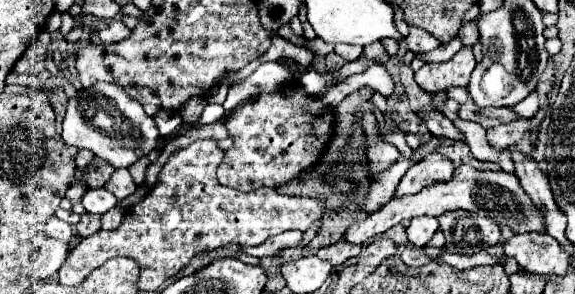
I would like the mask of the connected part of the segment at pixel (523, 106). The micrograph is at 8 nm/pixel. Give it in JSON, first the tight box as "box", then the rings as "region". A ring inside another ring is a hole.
{"box":[512,90,538,118],"region":[[[534,90],[528,98],[524,98],[524,100],[518,102],[518,104],[514,104],[512,110],[514,110],[516,114],[520,114],[520,116],[526,116],[526,118],[534,116],[534,114],[538,112],[538,92]]]}

